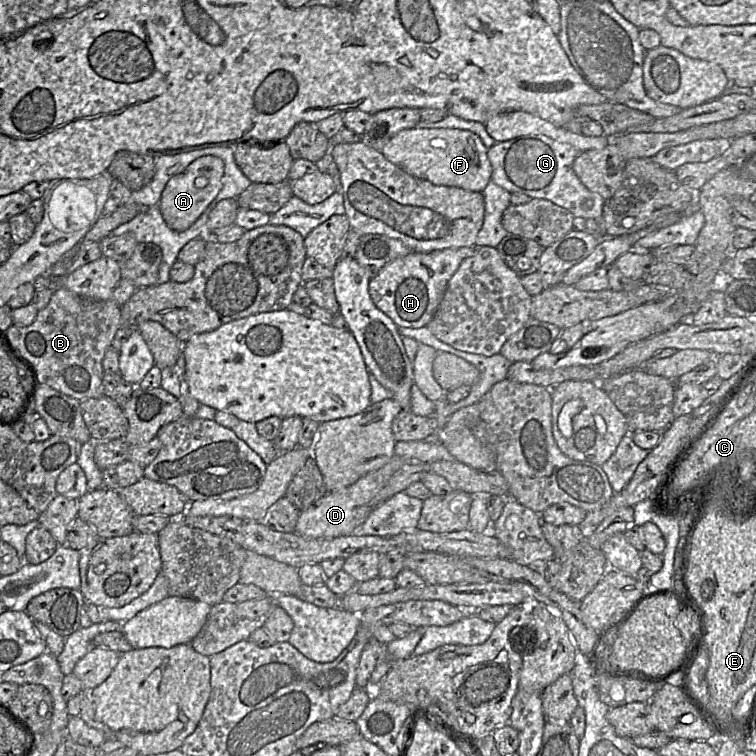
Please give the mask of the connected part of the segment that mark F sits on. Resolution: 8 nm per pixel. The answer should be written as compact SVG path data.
M455 128L405 129L394 135L383 147L383 156L409 175L434 185L458 187L483 192L491 181L492 168L487 148L471 131Z

